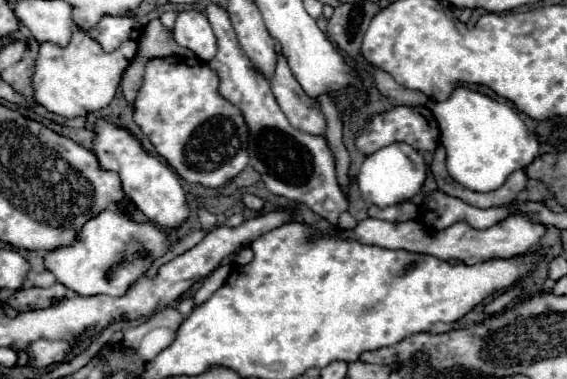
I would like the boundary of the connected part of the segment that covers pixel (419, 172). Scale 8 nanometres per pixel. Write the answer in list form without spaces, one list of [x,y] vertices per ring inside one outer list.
[[[393,143],[393,145],[387,145],[383,149],[375,151],[373,155],[369,155],[363,161],[361,171],[357,175],[359,191],[365,199],[369,199],[377,207],[389,207],[389,205],[407,201],[419,193],[419,189],[425,181],[425,169],[427,167],[425,167],[425,161],[419,155],[419,151],[415,151],[413,147],[409,147],[405,143]]]

